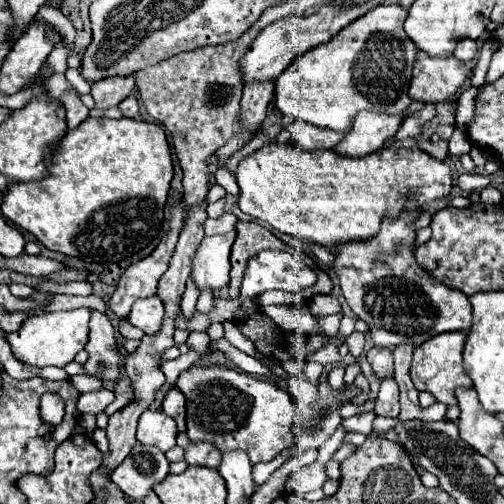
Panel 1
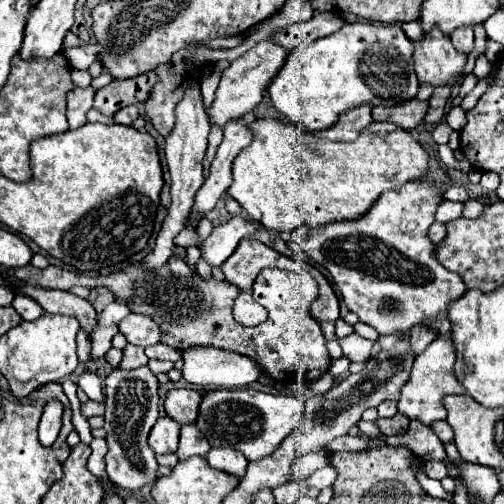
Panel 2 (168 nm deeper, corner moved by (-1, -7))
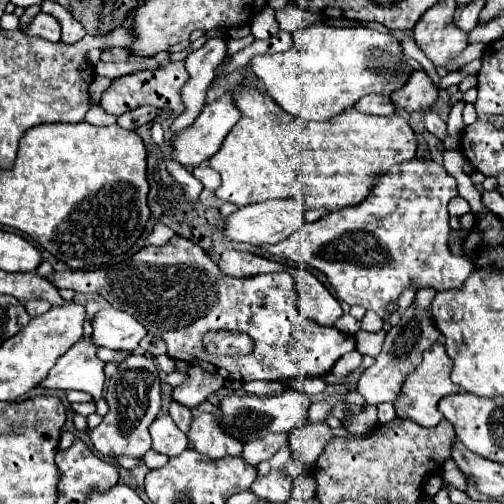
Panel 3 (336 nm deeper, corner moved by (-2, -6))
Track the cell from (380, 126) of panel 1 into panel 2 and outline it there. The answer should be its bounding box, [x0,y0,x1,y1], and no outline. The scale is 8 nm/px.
[372,98,428,130]

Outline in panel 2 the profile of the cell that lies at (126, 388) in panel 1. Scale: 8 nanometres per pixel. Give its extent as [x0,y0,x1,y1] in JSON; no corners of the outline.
[104,366,158,492]

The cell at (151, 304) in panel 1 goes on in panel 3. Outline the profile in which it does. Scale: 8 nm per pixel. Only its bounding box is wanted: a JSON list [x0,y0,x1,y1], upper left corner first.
[91,307,147,351]

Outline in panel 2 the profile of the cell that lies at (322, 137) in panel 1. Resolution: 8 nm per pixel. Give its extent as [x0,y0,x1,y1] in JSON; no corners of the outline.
[312,108,372,142]

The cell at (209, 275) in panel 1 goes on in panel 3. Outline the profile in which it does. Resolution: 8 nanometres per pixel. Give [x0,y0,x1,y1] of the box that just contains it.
[223,199,305,245]

